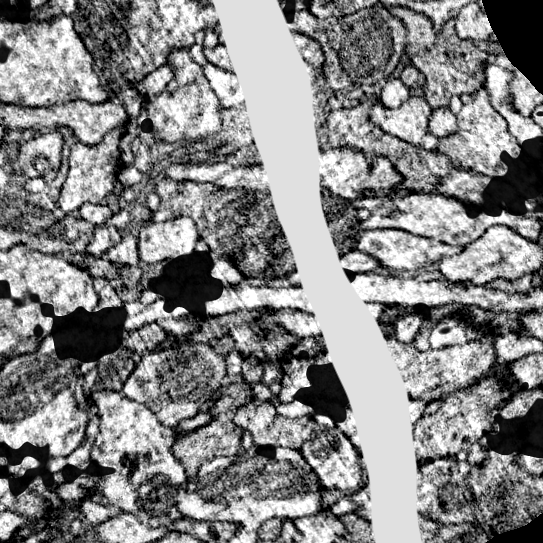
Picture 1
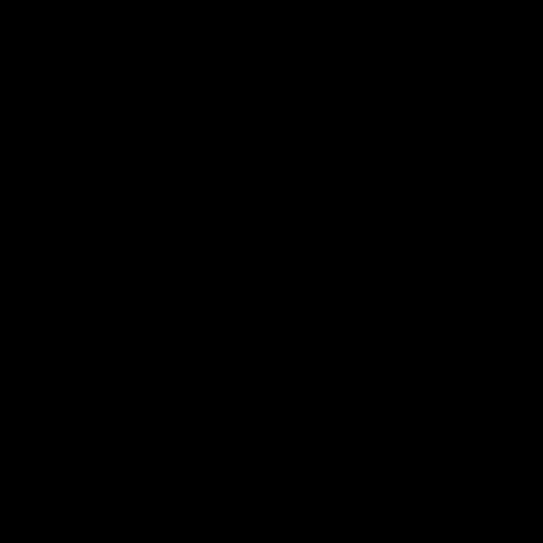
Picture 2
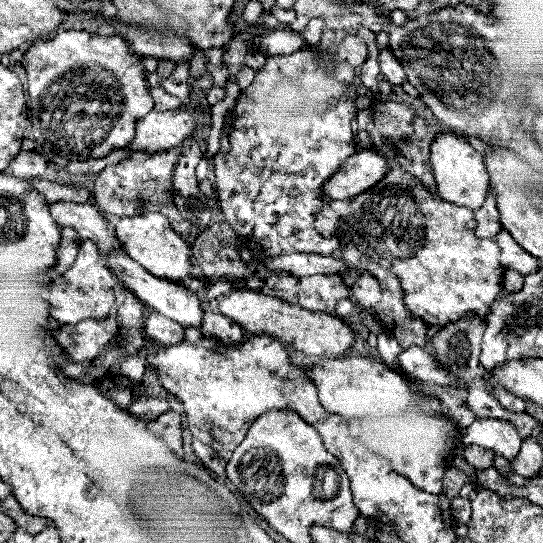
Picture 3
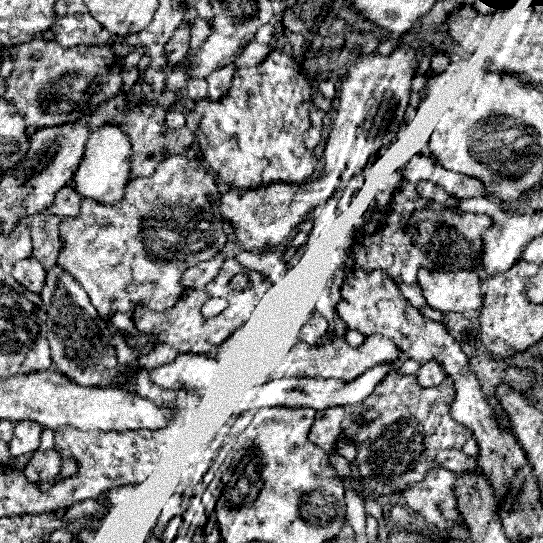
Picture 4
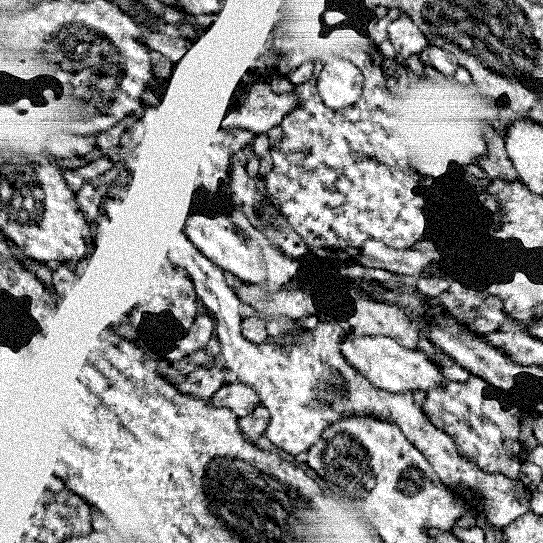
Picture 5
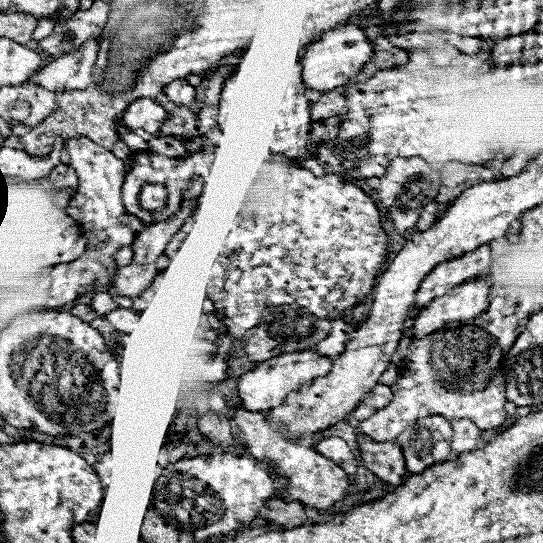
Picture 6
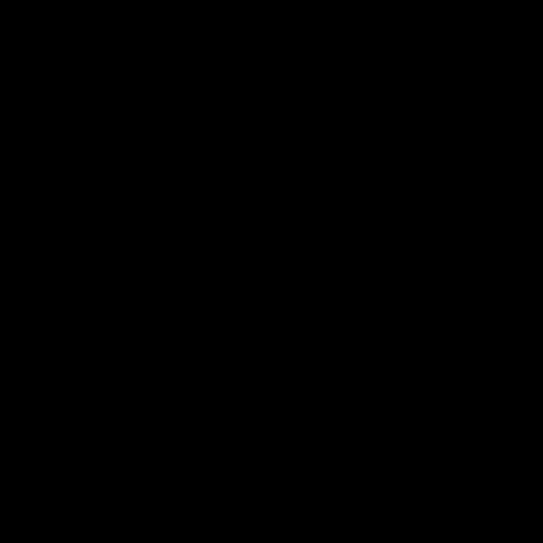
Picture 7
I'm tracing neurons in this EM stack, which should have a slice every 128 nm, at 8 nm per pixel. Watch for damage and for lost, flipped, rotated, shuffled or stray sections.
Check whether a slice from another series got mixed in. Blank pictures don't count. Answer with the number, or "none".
1

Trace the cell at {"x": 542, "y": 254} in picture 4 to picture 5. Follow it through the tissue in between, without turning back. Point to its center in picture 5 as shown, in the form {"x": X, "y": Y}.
{"x": 305, "y": 380}

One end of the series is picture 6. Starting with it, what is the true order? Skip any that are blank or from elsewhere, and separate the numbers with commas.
6, 5, 3, 4

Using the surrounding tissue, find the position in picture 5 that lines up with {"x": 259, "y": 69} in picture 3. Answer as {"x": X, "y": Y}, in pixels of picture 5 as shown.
{"x": 308, "y": 57}

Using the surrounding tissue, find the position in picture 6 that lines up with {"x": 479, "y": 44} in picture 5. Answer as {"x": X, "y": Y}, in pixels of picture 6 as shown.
{"x": 164, "y": 47}

